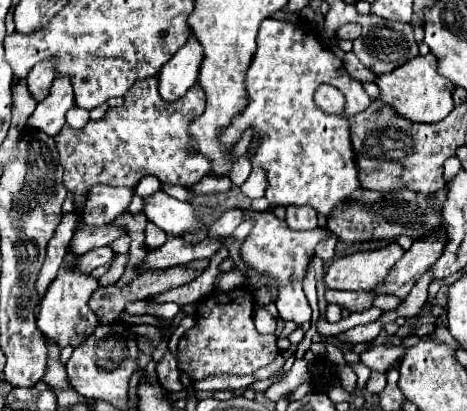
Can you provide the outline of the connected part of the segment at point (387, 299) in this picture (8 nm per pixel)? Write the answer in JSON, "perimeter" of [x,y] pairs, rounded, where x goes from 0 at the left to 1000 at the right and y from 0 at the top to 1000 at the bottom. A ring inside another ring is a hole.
{"perimeter":[[[805,718],[801,720],[799,745],[809,747],[820,759],[829,759],[848,752],[861,735],[863,730],[842,718]]]}

